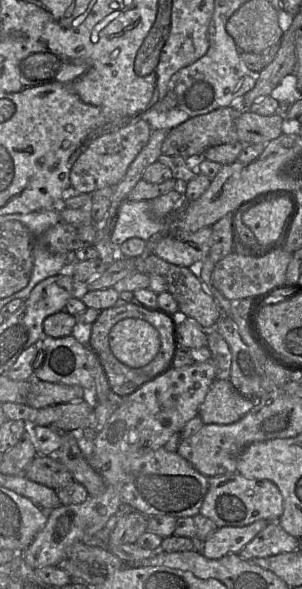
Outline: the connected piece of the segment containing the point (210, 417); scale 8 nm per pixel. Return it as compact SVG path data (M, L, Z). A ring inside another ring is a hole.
M215 379L199 415L204 424L231 424L239 421L255 406L255 401L242 395L229 380Z

